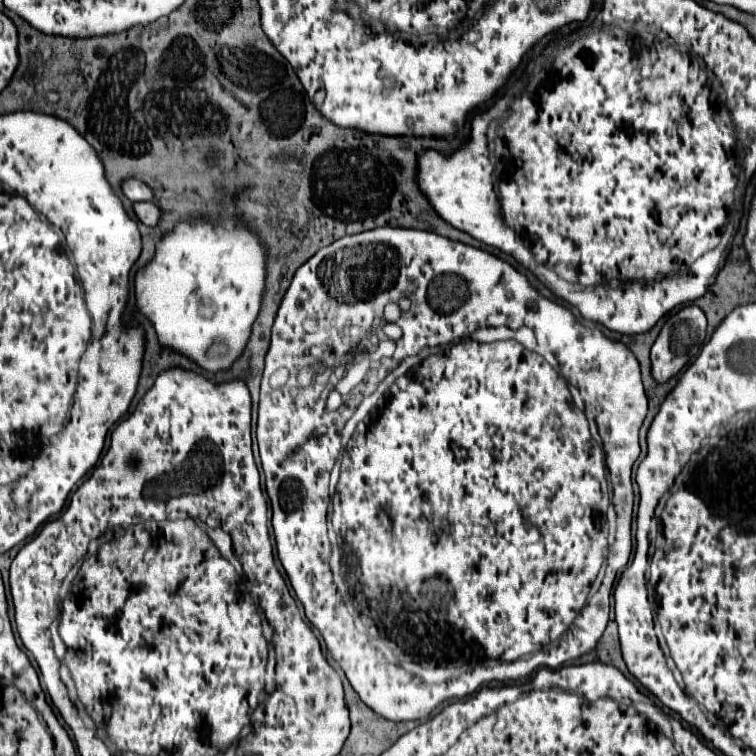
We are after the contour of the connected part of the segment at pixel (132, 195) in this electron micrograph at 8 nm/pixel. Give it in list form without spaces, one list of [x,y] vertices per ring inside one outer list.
[[[137,179],[123,181],[121,191],[131,201],[151,201],[151,197],[153,197],[153,191],[147,185],[143,185],[141,181],[137,181]]]

